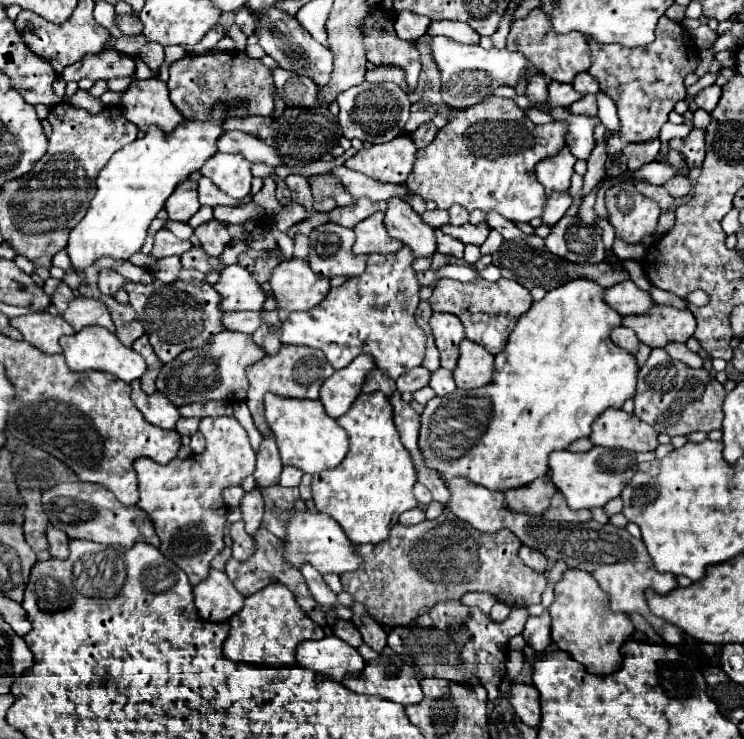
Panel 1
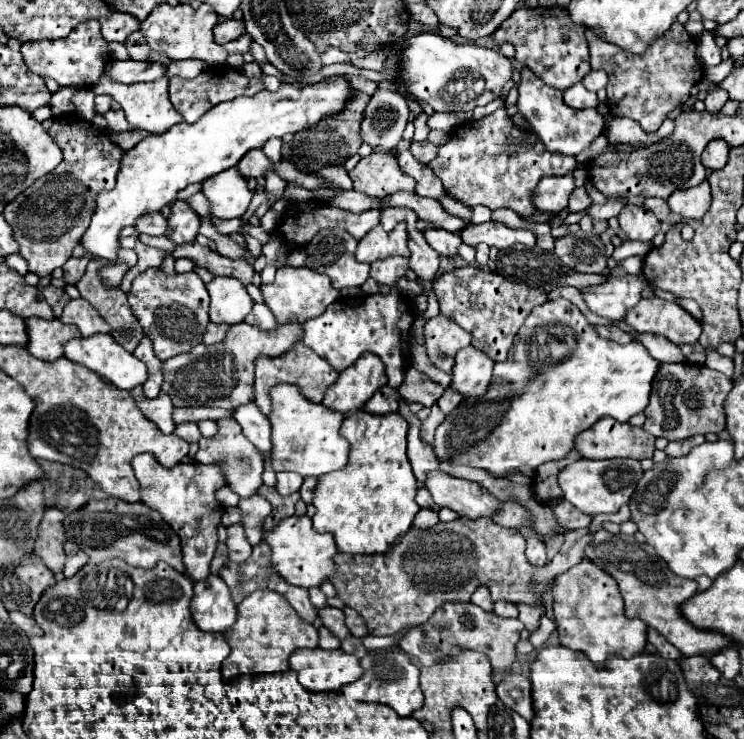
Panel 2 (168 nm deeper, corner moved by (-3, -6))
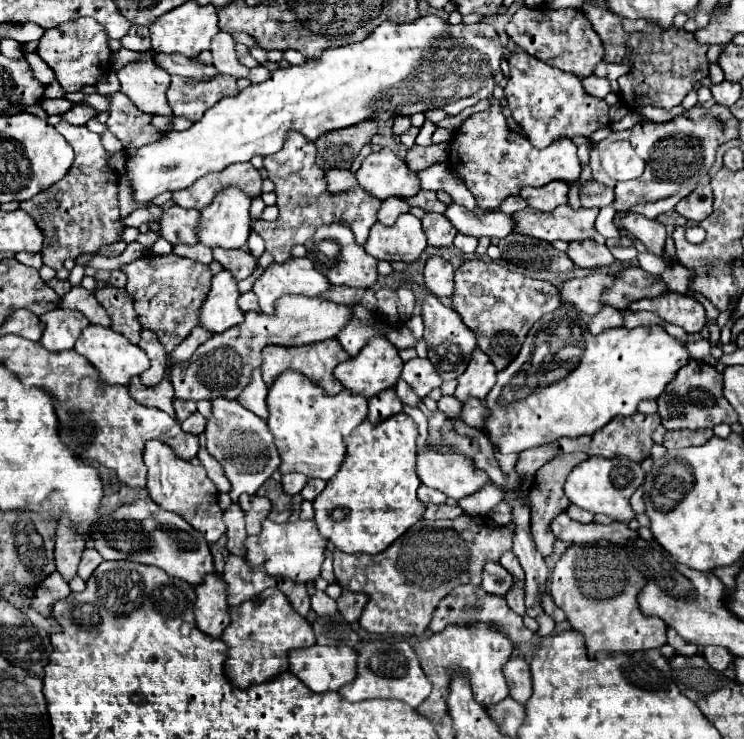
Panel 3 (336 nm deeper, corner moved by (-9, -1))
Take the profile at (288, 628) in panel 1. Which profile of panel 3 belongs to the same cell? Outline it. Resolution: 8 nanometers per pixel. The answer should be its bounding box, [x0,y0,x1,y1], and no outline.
[221,588,315,688]

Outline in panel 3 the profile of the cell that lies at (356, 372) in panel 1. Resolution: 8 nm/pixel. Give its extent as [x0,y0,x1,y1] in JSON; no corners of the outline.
[335,338,403,398]

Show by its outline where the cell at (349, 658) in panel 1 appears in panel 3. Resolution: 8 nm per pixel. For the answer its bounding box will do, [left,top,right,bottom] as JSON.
[289,646,357,692]

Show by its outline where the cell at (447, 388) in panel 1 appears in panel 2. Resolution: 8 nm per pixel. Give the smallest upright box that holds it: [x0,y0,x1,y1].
[437,387,461,415]

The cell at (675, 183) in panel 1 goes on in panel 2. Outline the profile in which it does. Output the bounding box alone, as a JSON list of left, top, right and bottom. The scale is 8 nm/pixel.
[669,183,711,219]

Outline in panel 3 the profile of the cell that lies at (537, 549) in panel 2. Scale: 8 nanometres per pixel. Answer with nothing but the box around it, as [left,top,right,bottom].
[529,452,587,556]

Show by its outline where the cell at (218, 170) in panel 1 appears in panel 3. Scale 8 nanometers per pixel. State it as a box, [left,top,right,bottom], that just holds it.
[197,190,251,248]

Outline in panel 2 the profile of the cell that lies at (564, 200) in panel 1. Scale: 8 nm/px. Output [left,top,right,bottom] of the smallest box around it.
[569,187,593,213]

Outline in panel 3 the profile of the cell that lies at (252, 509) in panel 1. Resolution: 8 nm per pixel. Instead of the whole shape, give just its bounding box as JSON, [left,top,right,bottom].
[239,494,271,534]

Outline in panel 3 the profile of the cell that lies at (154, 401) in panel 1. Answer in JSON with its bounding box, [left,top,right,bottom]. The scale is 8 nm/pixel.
[129,376,175,418]

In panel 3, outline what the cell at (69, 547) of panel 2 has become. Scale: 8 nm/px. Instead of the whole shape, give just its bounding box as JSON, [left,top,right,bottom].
[77,548,103,580]

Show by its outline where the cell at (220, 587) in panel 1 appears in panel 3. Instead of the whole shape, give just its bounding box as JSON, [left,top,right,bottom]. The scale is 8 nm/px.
[193,574,229,638]

